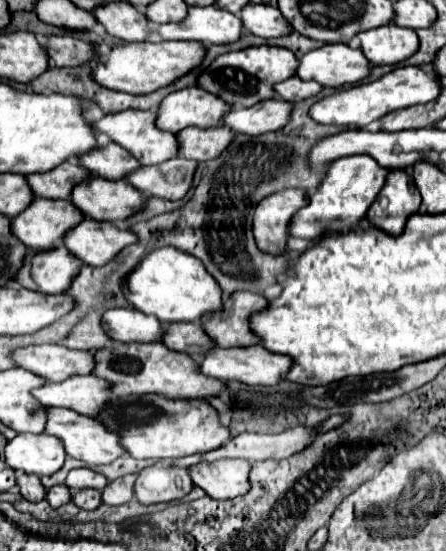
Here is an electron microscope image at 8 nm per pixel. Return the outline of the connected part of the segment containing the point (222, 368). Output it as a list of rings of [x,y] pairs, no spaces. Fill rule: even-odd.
[[[249,346],[249,348],[213,348],[211,352],[207,352],[207,356],[201,360],[199,368],[203,374],[219,378],[223,382],[229,380],[237,380],[249,386],[277,386],[285,374],[291,370],[293,360],[289,356],[283,354],[275,354],[269,352],[263,346]]]

